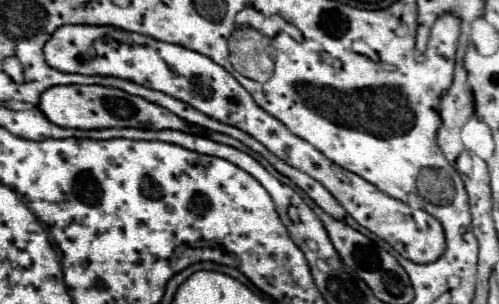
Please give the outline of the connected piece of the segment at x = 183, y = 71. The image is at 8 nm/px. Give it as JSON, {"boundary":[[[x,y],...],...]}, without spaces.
{"boundary":[[[62,25],[44,45],[44,57],[50,67],[64,73],[112,75],[162,91],[210,115],[212,119],[250,133],[284,163],[320,181],[362,227],[384,239],[402,257],[414,263],[434,263],[446,251],[444,229],[436,217],[432,217],[424,209],[410,209],[406,203],[392,199],[390,195],[378,191],[372,183],[326,159],[316,147],[290,133],[282,121],[256,105],[252,95],[224,67],[198,51],[186,49],[176,43],[158,41],[148,35],[122,31],[112,25]]]}

